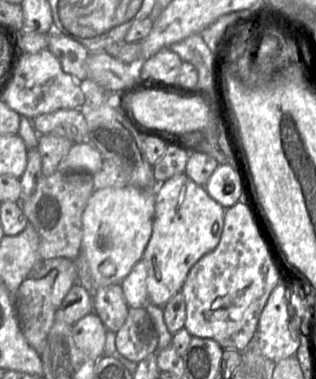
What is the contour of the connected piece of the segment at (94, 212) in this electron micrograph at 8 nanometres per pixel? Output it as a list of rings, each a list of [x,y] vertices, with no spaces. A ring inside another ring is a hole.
[[[127,185],[95,190],[82,214],[81,251],[84,253],[95,287],[121,284],[123,279],[143,256],[153,230],[155,190],[141,190]]]

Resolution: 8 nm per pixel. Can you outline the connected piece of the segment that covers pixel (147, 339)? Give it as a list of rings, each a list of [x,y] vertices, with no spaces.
[[[129,307],[123,326],[115,334],[117,351],[130,361],[139,363],[158,352],[155,322],[144,307]]]

